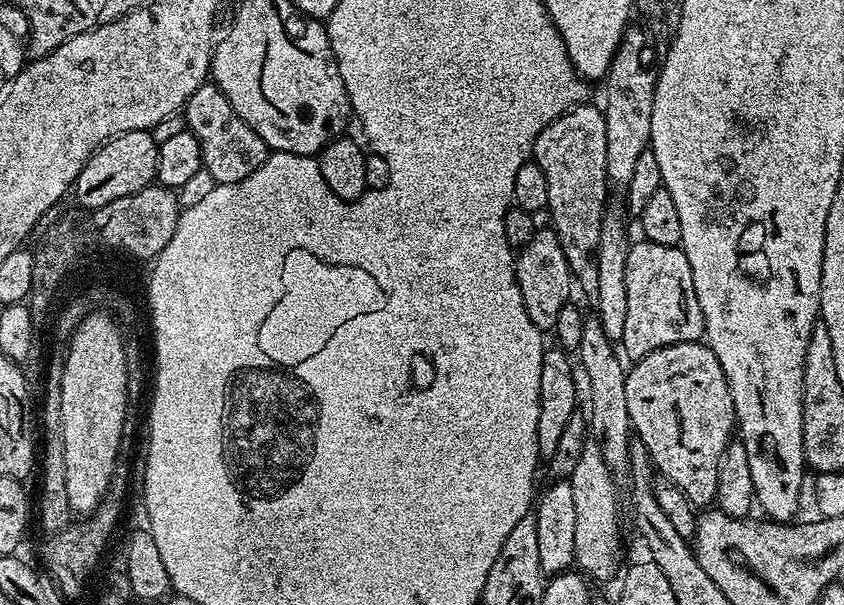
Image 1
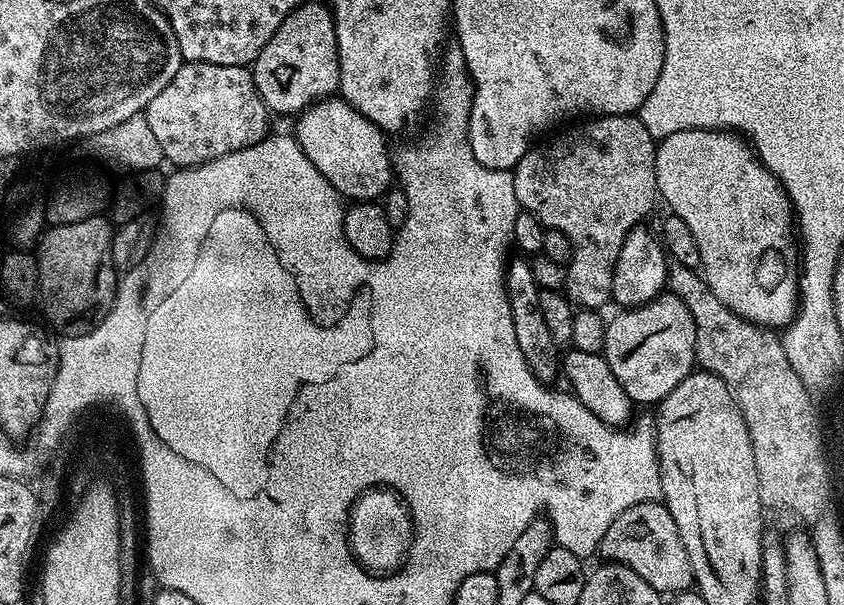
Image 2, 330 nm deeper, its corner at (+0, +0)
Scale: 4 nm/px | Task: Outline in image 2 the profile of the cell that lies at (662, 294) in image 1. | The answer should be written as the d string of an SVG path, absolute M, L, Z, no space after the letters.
M661 294L641 308L630 308L617 311L613 320L607 321L606 342L602 355L606 362L610 362L610 370L614 370L614 378L622 382L622 390L632 399L633 405L652 404L659 405L661 400L678 386L688 375L694 371L696 364L696 327L694 318L690 318L690 310L682 301L671 294Z

